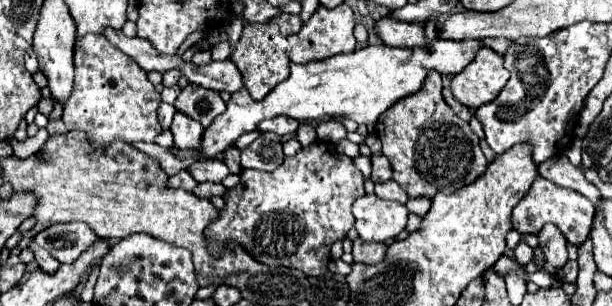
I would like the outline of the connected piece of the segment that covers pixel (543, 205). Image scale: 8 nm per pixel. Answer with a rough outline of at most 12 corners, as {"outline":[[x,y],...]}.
{"outline":[[544,177],[512,211],[520,235],[554,223],[580,247],[594,205]]}

